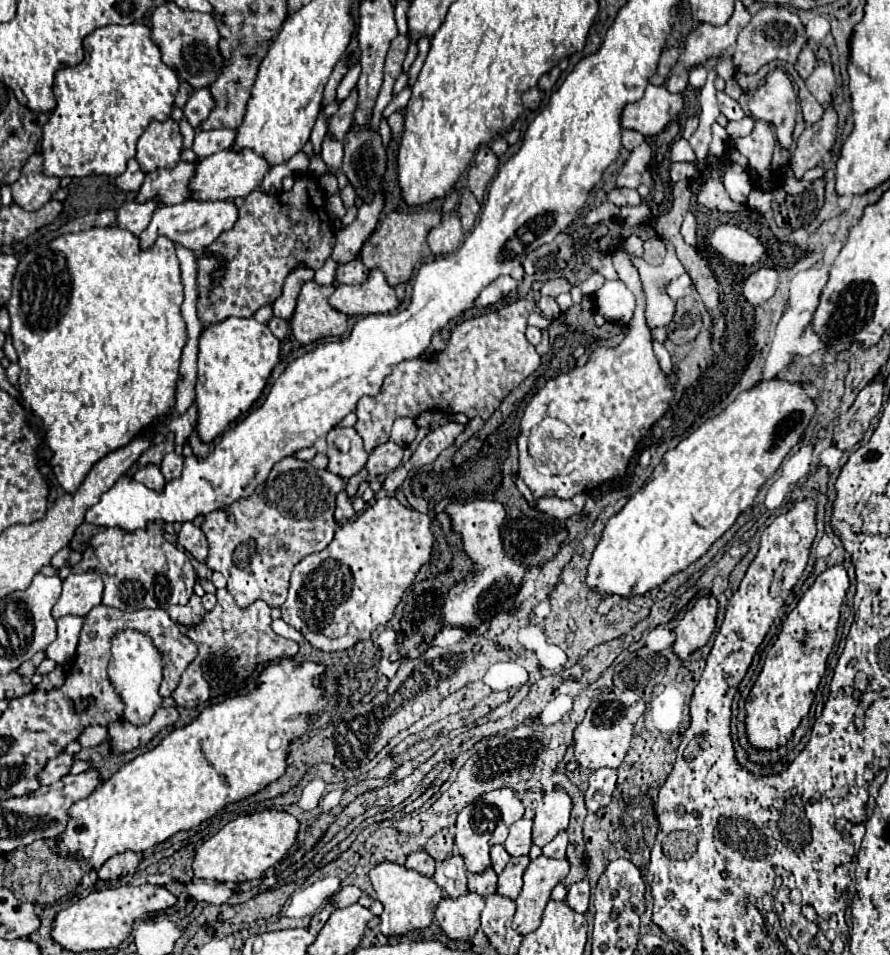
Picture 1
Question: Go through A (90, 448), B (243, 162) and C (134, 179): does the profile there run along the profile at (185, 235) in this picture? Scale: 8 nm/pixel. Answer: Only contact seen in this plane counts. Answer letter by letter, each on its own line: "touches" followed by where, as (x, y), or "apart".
A: touches (154, 241)
B: touches (212, 200)
C: apart

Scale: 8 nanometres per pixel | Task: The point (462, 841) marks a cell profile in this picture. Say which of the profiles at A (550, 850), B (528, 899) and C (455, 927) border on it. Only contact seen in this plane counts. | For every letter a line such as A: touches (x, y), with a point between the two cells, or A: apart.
A: apart
B: apart
C: apart

